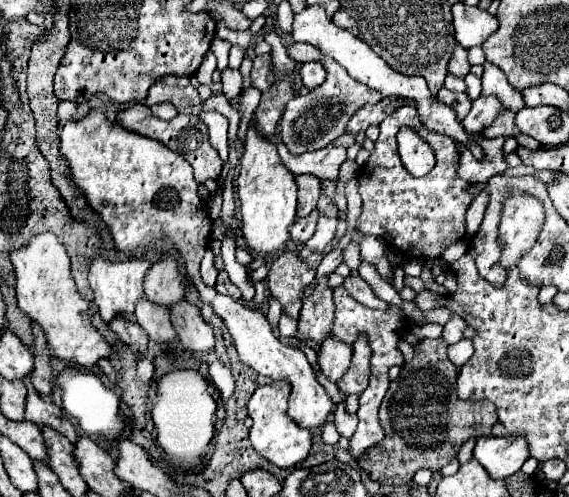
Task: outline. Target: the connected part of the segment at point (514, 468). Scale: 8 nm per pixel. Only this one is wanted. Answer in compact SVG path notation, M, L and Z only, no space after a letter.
M523 431L511 433L507 437L479 437L473 455L485 467L485 471L497 479L505 479L517 473L521 465L531 457Z

